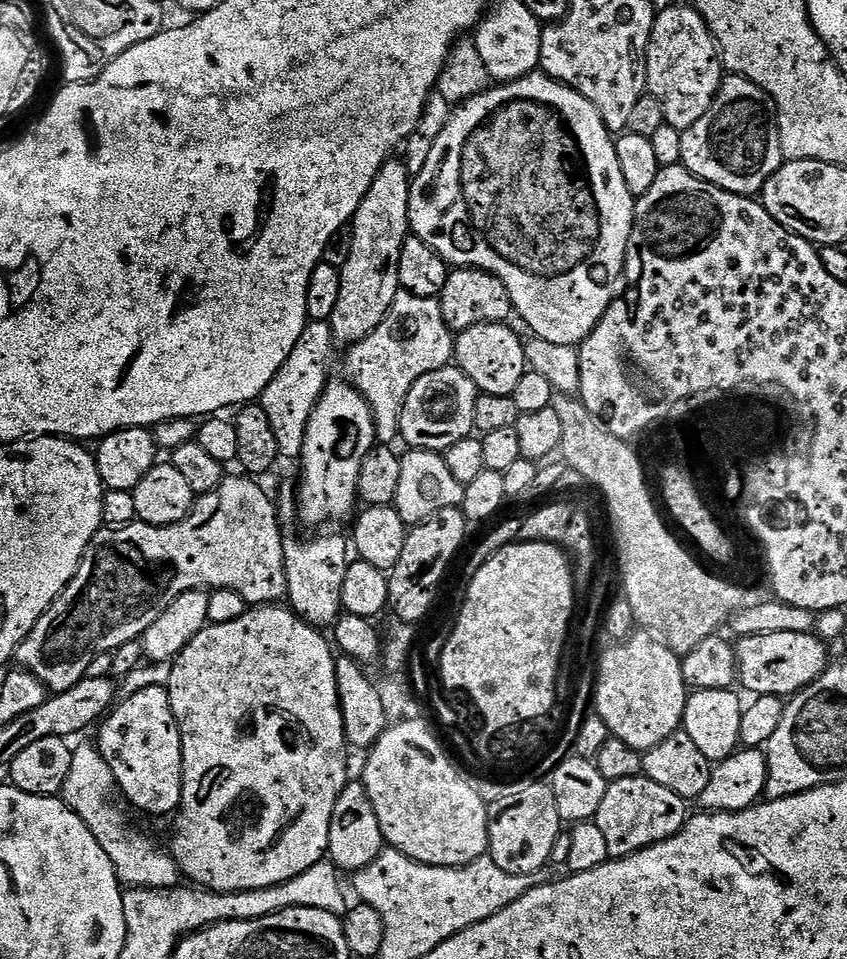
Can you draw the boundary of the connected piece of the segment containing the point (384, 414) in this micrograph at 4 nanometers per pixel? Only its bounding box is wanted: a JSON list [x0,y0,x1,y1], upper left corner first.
[347,290,454,446]

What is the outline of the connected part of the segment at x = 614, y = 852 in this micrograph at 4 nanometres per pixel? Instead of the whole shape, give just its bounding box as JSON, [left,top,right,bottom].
[594,774,690,857]

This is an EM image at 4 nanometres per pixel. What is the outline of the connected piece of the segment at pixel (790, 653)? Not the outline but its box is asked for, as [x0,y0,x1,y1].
[734,632,830,698]

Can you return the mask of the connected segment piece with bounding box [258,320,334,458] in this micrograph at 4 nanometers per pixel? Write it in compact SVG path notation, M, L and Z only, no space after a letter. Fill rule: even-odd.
M322 320L308 323L302 330L302 338L298 338L294 350L290 350L290 358L286 358L282 370L274 374L274 378L266 386L264 395L258 401L269 418L281 457L299 457L300 450L304 447L304 432L307 430L308 419L312 417L312 411L330 379L328 367L332 364L332 348L334 349L334 341L331 323Z

